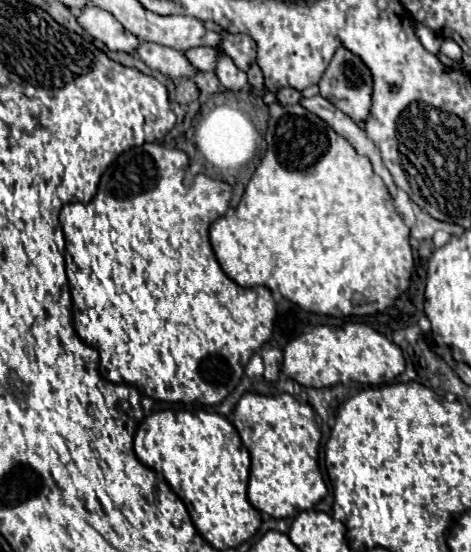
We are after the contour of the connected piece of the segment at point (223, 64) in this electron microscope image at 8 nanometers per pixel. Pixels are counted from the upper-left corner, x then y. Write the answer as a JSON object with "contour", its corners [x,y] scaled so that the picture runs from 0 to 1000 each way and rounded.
{"contour":[[[467,100],[463,103],[463,118],[459,118],[459,136],[467,143],[467,150],[488,161],[488,165],[510,165],[527,154],[527,139],[518,129],[510,129],[493,107],[484,107],[484,100]]]}

